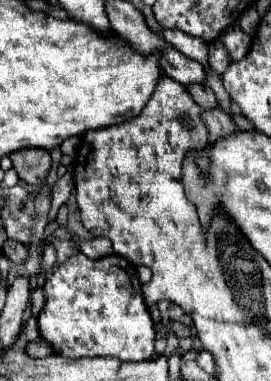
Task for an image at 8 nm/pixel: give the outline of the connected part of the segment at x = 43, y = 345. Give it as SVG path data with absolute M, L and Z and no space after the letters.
M33 340L33 342L29 342L27 344L27 348L25 348L25 352L29 354L29 356L33 356L33 358L45 358L45 356L49 356L51 354L51 346L45 342L45 340Z

